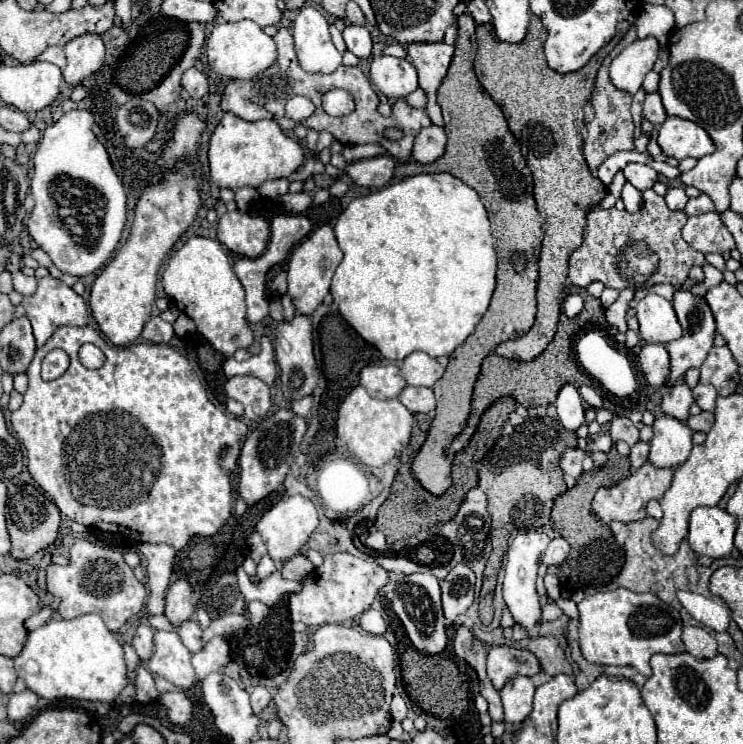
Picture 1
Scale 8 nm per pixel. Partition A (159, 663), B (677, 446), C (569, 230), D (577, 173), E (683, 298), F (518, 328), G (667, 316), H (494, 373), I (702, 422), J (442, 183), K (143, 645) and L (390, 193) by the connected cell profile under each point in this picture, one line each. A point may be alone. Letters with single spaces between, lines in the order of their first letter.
A
B
C D
E
F
G
H
I
J L
K

